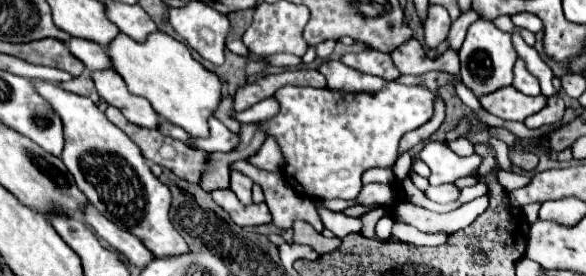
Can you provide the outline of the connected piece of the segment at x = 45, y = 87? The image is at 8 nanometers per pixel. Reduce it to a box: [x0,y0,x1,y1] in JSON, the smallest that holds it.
[35,80,189,256]

